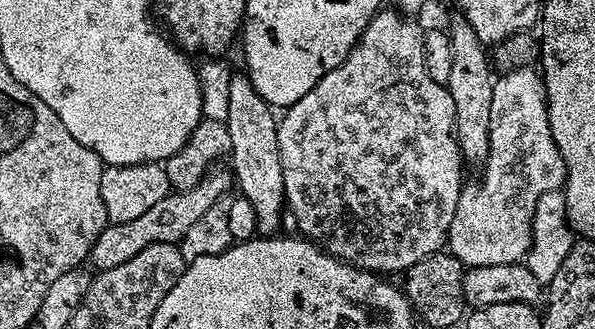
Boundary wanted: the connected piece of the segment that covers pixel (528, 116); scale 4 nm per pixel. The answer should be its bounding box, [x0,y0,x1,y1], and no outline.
[446,67,567,267]

